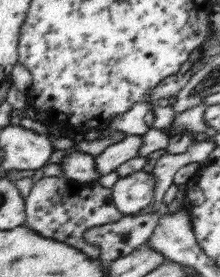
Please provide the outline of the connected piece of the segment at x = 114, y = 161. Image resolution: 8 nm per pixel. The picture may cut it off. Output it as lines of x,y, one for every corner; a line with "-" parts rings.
128,135
122,141
109,145
101,153
92,157
96,175
107,175
121,163
136,157
141,138
139,135

